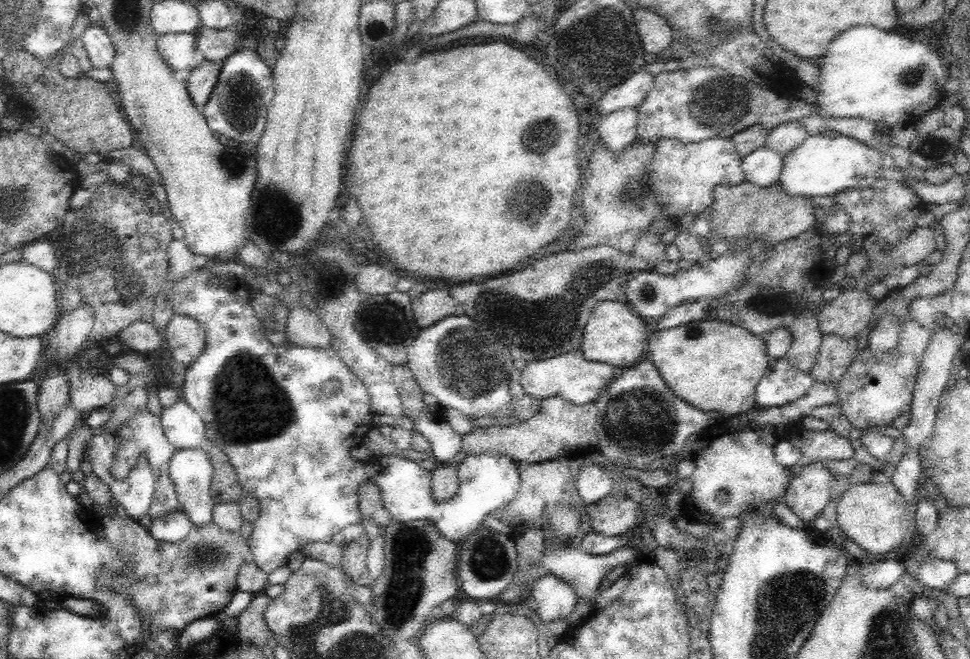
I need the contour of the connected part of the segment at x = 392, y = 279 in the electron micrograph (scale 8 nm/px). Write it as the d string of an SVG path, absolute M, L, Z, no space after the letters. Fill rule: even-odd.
M370 264L370 266L364 266L356 276L356 286L361 294L386 296L394 290L394 284L398 282L398 278L400 276L394 270L378 264Z

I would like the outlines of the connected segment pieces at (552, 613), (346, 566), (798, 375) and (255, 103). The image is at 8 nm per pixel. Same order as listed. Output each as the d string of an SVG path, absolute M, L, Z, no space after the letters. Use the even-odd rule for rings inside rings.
M543 575L531 586L531 596L537 602L538 615L543 622L566 619L574 610L578 595L570 584L552 575Z
M362 534L349 543L343 543L343 554L340 567L344 575L360 586L370 587L375 581L367 570L367 552L370 541Z
M786 357L770 358L768 368L756 387L756 407L786 405L802 398L812 385L812 375L792 366Z
M256 50L236 51L223 62L216 86L201 115L206 119L212 132L219 132L222 136L244 144L252 142L254 156L254 146L262 138L265 129L267 104L273 99L274 94L272 67L264 62Z

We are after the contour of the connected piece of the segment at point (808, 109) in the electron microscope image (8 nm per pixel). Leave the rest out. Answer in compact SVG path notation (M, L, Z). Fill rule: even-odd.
M694 66L690 70L679 69L672 72L664 70L655 76L652 90L636 109L638 113L637 138L646 143L655 143L660 139L671 138L684 143L700 142L714 137L731 138L733 134L755 124L774 128L785 122L798 121L800 125L804 125L804 128L806 128L807 135L820 134L824 130L836 130L838 134L854 137L856 140L875 149L891 146L891 128L886 123L860 118L856 118L856 120L854 118L848 118L848 120L830 118L830 116L822 115L815 104L806 103L795 94L781 94L781 92L775 92L775 90L769 88L762 88L743 76L736 76L723 68L715 68L715 66Z

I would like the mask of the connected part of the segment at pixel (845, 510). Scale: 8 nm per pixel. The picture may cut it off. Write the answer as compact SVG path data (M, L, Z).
M891 482L850 484L837 503L837 524L843 534L860 548L871 553L884 554L890 550L902 549L906 529L912 522L912 511Z

